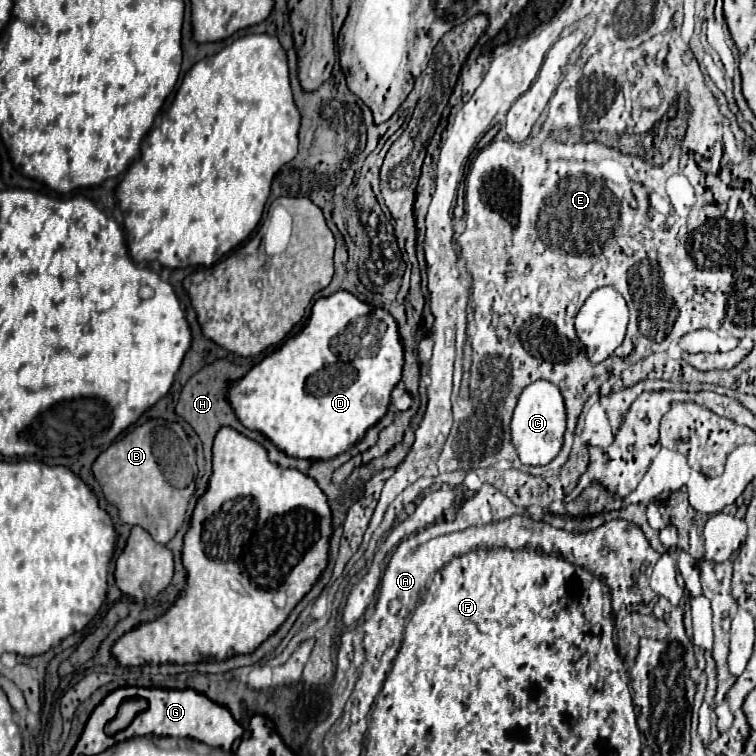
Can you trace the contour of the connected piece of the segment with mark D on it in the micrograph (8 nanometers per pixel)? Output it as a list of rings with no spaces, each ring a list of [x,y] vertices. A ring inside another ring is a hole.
[[[339,290],[329,298],[319,298],[305,328],[279,350],[265,356],[239,382],[231,384],[227,398],[245,428],[263,432],[285,454],[307,460],[329,460],[353,448],[387,414],[391,392],[401,380],[403,364],[403,344],[395,318],[387,310],[369,306],[351,292]]]

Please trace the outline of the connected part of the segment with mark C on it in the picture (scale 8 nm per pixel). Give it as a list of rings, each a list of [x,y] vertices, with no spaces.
[[[537,380],[529,384],[519,396],[519,402],[515,406],[513,420],[511,420],[511,440],[519,452],[521,462],[529,466],[549,464],[563,448],[563,436],[567,428],[565,420],[567,420],[567,412],[565,412],[561,390],[547,380]]]

